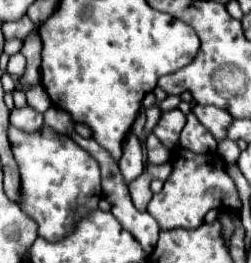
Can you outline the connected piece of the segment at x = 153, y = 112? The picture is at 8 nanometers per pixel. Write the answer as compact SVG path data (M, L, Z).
M154 104L152 108L146 110L146 126L144 126L144 134L150 134L152 128L158 124L158 120L160 120L160 108L158 108L158 104Z

